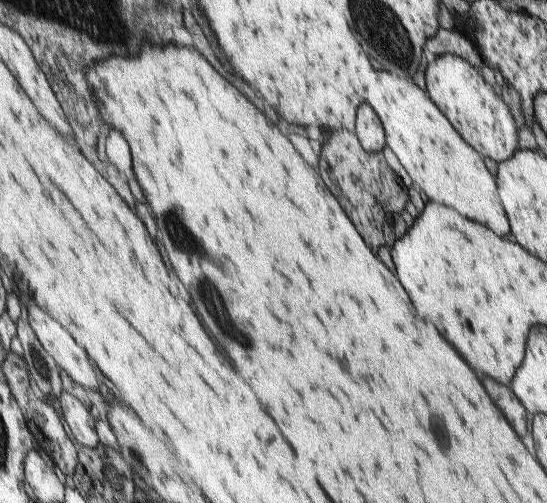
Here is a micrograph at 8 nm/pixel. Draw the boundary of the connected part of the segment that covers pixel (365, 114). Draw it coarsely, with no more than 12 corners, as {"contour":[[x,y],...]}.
{"contour":[[369,103],[355,113],[355,132],[365,151],[386,146],[384,128]]}

